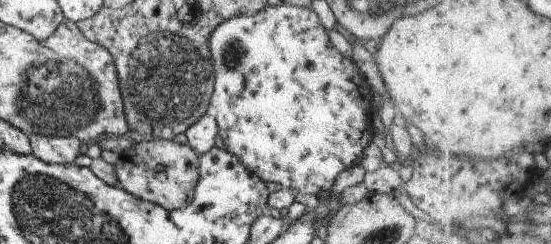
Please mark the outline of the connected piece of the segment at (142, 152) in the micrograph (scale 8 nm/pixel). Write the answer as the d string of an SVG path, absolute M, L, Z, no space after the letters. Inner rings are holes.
M153 139L149 142L133 143L114 167L122 189L141 200L154 202L172 211L185 208L192 201L199 180L199 156L188 144Z

